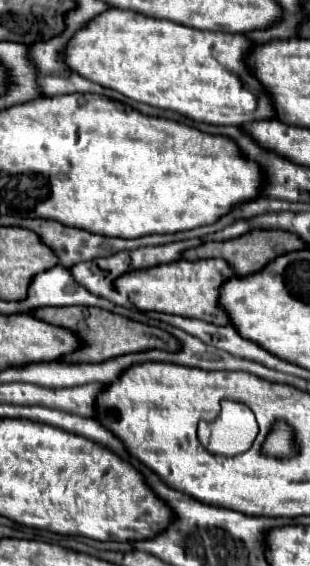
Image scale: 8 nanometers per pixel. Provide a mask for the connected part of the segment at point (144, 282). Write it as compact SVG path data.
M207 258L207 260L177 260L171 264L159 264L155 268L143 268L135 272L127 272L115 280L115 290L119 294L125 294L135 308L147 312L165 312L165 314L177 314L185 318L197 318L197 320L207 320L217 326L227 326L229 318L225 312L217 306L219 298L219 286L223 280L235 276L227 262Z

